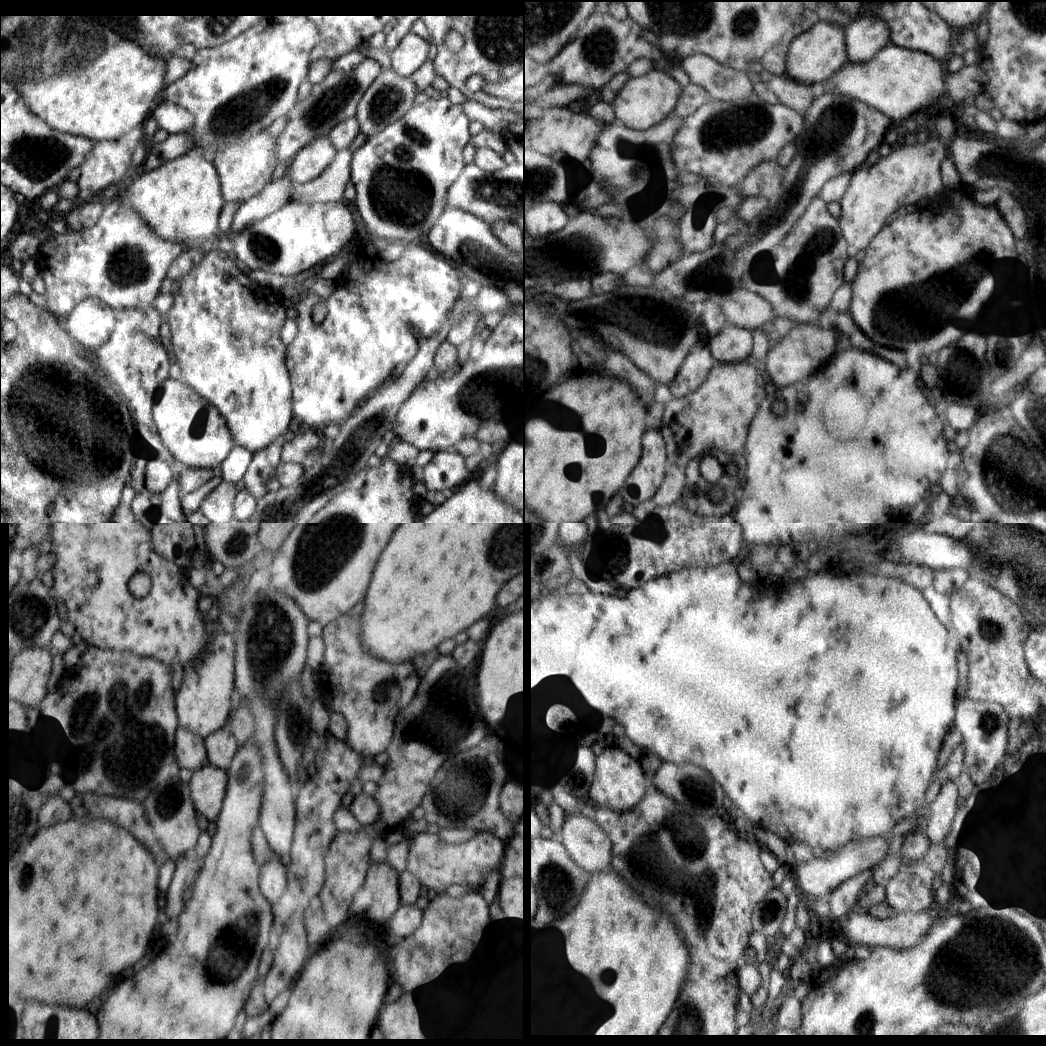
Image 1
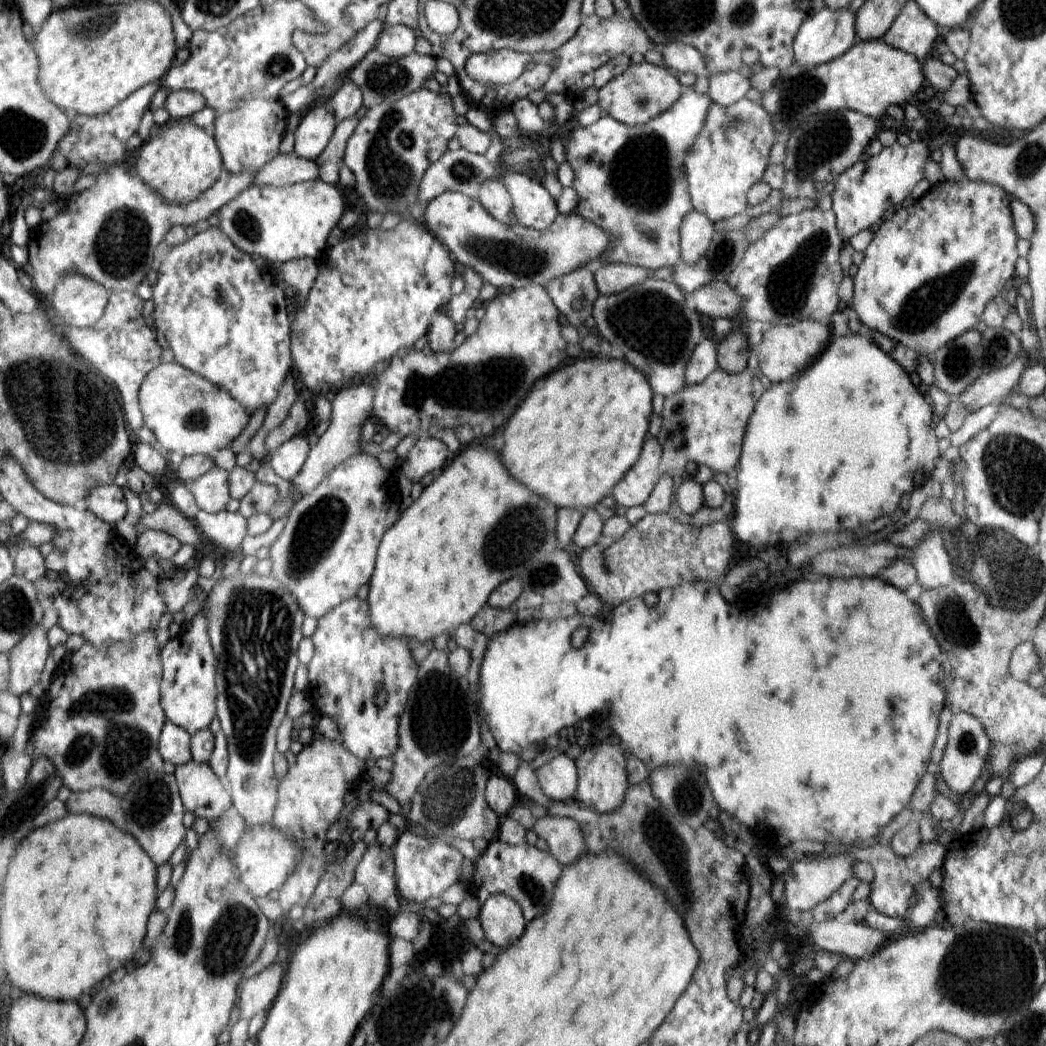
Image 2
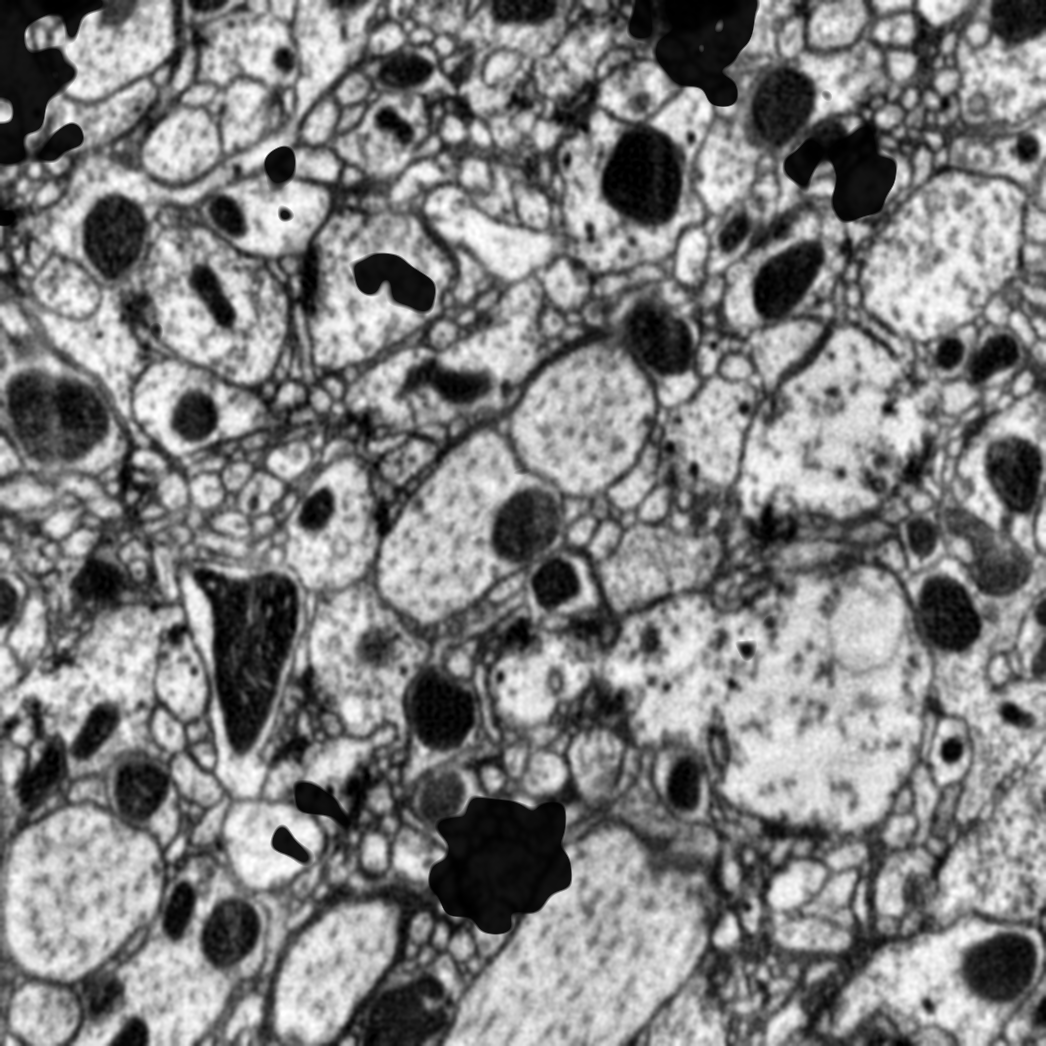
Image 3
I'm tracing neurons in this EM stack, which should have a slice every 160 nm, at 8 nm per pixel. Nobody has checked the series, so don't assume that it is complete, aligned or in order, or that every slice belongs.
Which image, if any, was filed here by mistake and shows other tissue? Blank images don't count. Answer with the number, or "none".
none

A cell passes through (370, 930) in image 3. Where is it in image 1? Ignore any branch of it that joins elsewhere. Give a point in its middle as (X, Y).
(337, 1001)

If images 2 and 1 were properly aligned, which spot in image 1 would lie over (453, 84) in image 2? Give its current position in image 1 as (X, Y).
(454, 99)

